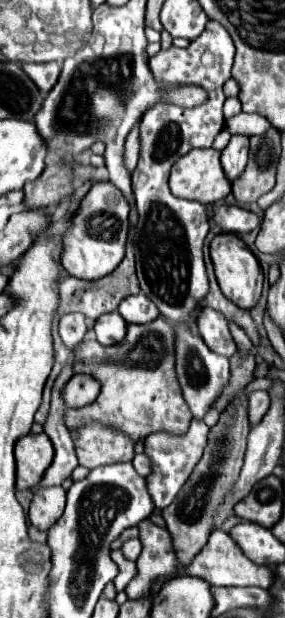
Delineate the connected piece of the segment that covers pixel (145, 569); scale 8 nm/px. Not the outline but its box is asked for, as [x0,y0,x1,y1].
[125,520,175,600]

